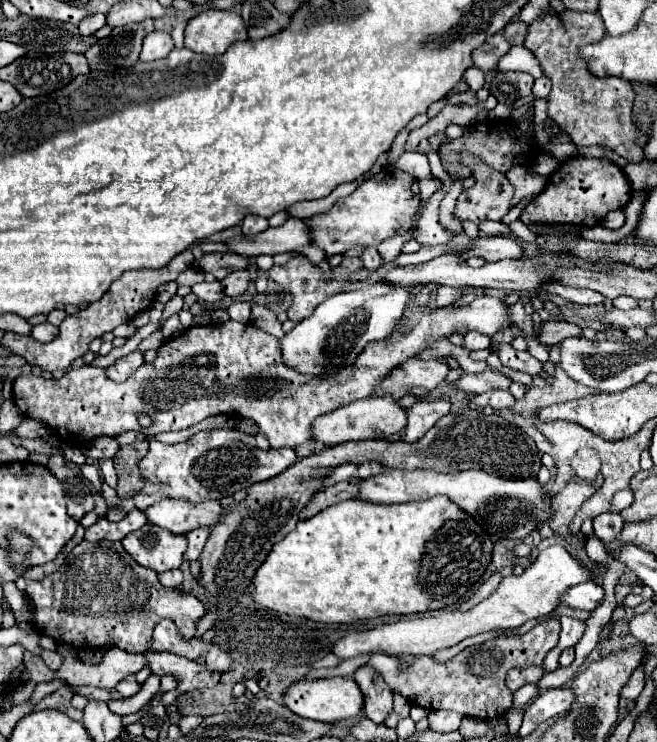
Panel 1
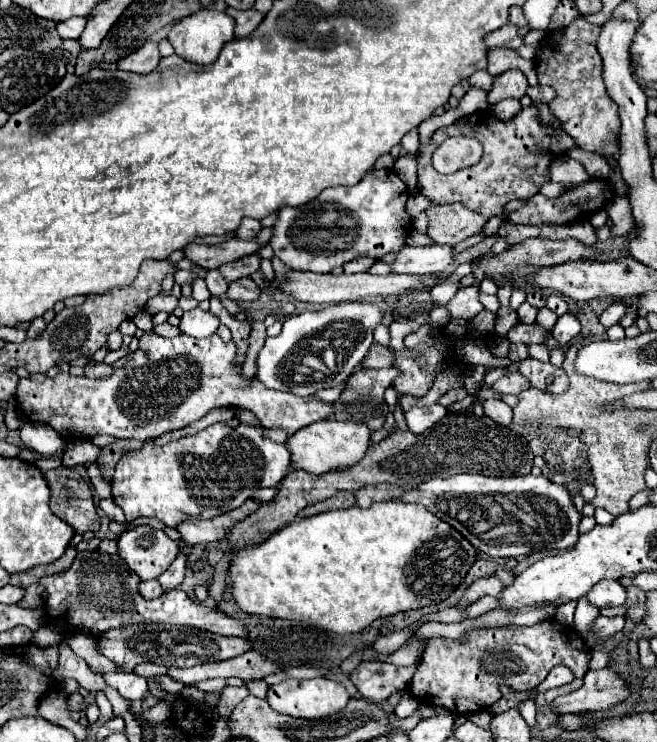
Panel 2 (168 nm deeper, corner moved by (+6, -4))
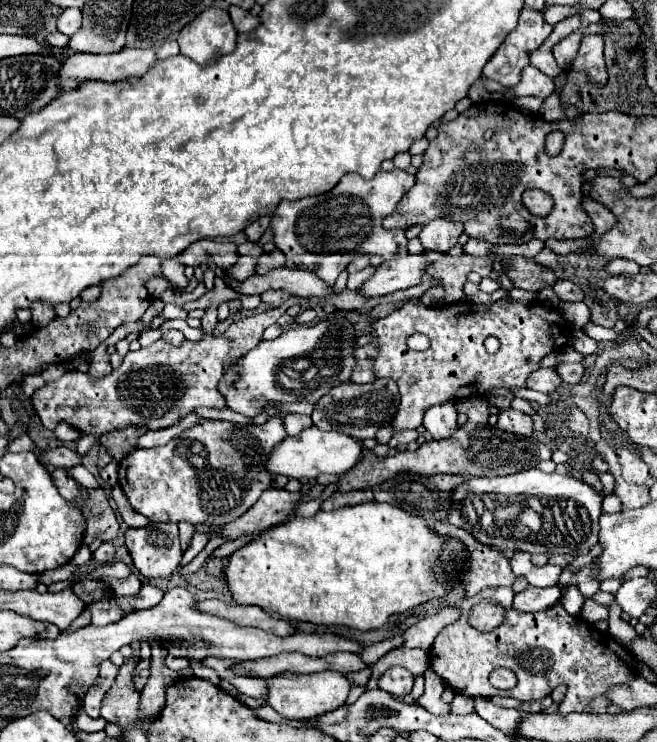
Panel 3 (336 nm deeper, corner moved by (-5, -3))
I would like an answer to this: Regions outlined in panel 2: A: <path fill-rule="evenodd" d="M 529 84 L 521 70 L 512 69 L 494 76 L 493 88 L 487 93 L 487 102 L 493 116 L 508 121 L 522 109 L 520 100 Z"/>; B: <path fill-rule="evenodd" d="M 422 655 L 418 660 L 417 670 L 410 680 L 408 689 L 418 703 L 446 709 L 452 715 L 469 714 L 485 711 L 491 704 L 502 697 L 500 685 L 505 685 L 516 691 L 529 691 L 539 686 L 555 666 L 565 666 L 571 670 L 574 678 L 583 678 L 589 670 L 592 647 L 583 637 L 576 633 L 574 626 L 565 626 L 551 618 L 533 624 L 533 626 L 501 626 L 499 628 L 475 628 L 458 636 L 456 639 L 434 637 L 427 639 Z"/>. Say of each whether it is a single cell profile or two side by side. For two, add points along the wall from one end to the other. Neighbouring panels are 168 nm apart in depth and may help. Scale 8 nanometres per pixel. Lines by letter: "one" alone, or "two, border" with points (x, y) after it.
A: two, border (519, 100), (509, 97), (498, 101), (489, 108)
B: one

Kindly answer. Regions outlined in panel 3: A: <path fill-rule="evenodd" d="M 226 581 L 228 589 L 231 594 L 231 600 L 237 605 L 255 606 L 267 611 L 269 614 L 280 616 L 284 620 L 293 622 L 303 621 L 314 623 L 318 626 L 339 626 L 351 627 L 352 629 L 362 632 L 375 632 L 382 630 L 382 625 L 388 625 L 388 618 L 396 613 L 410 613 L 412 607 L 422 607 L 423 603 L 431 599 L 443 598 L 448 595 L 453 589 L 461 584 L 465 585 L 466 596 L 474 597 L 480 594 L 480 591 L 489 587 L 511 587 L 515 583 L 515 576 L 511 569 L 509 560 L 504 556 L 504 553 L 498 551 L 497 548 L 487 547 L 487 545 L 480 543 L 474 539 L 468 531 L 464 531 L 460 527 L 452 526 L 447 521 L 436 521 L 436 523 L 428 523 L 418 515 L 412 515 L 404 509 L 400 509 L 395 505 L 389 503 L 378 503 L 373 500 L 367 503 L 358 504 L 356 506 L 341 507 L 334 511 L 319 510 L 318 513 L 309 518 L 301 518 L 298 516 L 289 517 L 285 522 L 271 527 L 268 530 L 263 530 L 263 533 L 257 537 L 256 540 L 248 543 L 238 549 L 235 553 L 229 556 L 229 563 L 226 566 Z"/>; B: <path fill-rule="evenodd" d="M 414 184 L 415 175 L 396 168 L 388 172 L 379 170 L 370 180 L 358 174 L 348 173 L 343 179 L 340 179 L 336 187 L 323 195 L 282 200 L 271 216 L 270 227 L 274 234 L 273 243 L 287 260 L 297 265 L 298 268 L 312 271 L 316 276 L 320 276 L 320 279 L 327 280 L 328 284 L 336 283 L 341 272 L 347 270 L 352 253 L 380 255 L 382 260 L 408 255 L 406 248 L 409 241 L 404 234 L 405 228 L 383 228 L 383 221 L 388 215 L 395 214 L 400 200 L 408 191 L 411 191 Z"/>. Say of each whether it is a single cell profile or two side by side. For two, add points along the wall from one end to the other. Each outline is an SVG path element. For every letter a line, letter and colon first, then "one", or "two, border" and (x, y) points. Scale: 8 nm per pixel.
A: two, border (429, 523), (437, 532), (457, 538), (470, 555), (467, 567), (461, 578), (463, 583)
B: one

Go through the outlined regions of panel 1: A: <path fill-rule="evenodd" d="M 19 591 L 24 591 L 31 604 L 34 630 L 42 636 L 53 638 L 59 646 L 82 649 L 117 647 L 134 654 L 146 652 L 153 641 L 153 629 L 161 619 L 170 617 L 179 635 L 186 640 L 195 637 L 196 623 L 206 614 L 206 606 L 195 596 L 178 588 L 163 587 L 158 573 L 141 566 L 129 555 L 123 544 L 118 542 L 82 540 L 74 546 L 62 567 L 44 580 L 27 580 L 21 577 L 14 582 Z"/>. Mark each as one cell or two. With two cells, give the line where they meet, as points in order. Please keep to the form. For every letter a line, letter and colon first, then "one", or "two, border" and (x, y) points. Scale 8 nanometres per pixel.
A: one

